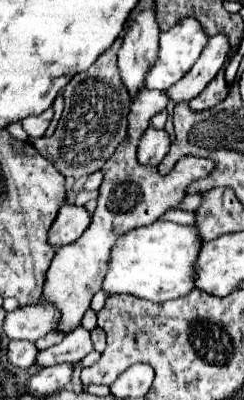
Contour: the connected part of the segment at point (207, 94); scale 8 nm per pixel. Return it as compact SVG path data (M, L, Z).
M226 65L218 71L218 75L212 79L212 83L196 97L192 99L192 109L194 111L204 111L204 109L210 109L214 105L218 105L220 101L226 99L226 81L224 81L224 69Z

